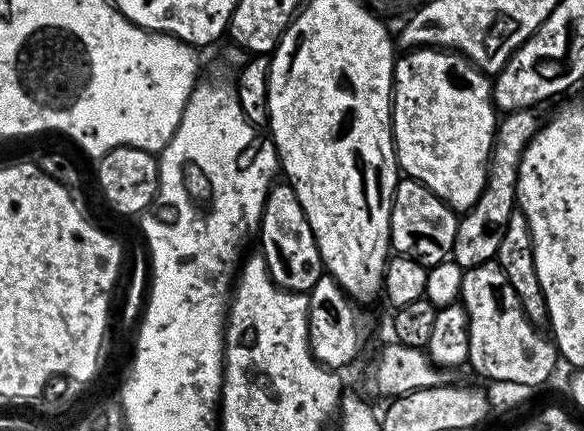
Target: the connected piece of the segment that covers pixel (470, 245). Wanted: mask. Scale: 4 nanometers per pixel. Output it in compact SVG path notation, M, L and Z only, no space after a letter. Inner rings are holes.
M530 108L507 113L499 121L496 138L492 141L492 154L488 157L488 177L484 183L482 194L472 208L467 209L459 217L458 234L454 234L454 246L451 259L458 262L462 269L482 266L482 262L496 259L498 246L502 242L502 234L506 230L506 222L512 212L517 211L516 183L520 173L520 159L526 146L535 140L542 127L537 113Z

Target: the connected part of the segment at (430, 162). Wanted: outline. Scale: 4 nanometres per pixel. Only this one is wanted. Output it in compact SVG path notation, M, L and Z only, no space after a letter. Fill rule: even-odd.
M442 47L413 48L403 53L405 56L395 61L392 70L392 143L396 146L396 163L405 177L425 184L438 198L447 203L452 201L452 118L498 118L498 109L492 102L492 80L481 72L472 61Z

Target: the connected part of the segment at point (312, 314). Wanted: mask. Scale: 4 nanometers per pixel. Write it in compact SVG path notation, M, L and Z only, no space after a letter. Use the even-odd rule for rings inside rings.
M320 276L308 297L308 341L316 359L326 368L341 370L360 352L368 340L368 320L361 309L336 285L336 279Z

